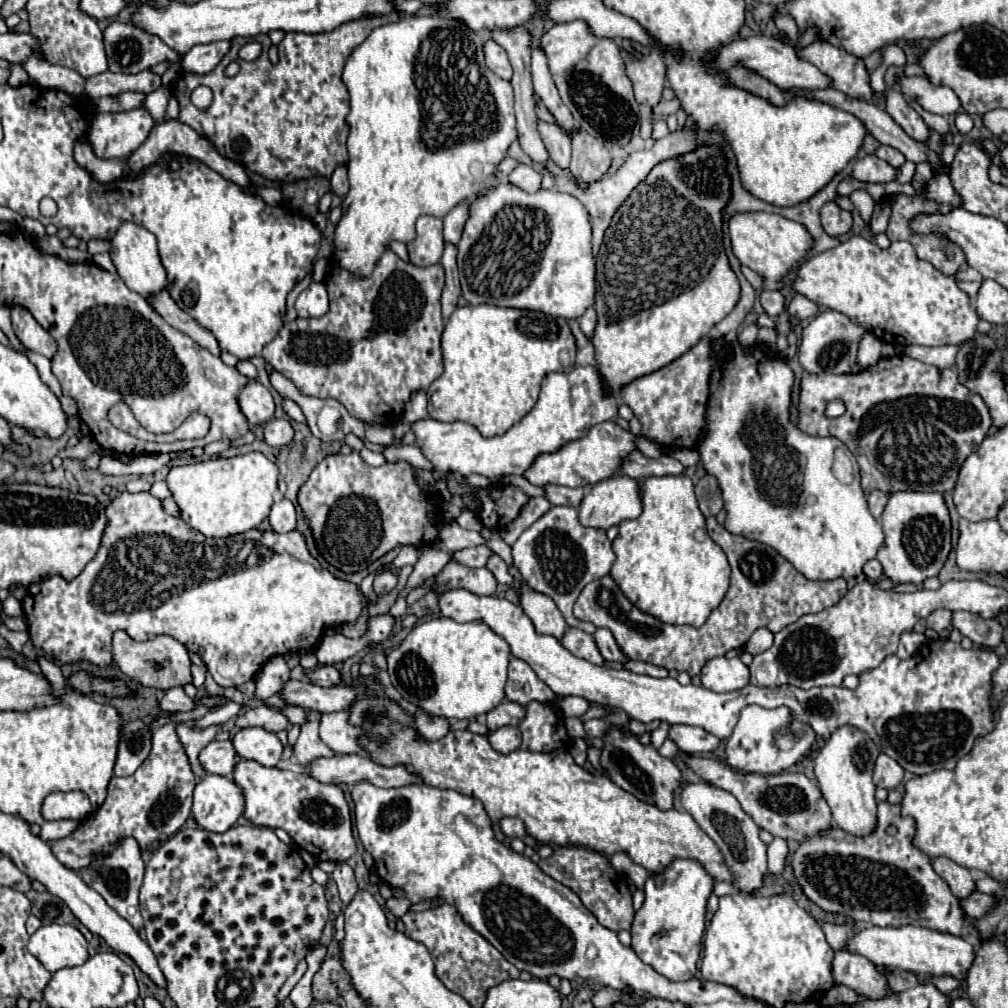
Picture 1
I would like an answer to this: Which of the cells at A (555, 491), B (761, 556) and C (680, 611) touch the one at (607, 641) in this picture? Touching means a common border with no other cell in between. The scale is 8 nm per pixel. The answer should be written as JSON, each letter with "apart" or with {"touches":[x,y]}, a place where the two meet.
{"A":"apart","B":{"touches":[615,640]},"C":"apart"}

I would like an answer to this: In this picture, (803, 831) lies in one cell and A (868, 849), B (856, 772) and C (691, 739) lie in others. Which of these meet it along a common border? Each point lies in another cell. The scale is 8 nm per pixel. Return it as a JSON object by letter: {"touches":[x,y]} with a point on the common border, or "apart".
{"A":{"touches":[813,834]},"B":{"touches":[825,800]},"C":{"touches":[694,754]}}

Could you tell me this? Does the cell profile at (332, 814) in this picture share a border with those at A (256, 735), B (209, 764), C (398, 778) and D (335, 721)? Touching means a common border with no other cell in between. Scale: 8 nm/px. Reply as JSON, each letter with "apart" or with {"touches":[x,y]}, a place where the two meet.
{"A":{"touches":[258,762]},"B":{"touches":[234,767]},"C":{"touches":[317,781]},"D":"apart"}

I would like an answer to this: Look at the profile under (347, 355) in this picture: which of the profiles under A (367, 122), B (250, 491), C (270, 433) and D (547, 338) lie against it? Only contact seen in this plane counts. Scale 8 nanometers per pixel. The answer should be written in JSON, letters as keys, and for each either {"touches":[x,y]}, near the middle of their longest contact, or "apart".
{"A":{"touches":[352,272]},"B":"apart","C":"apart","D":{"touches":[442,357]}}

